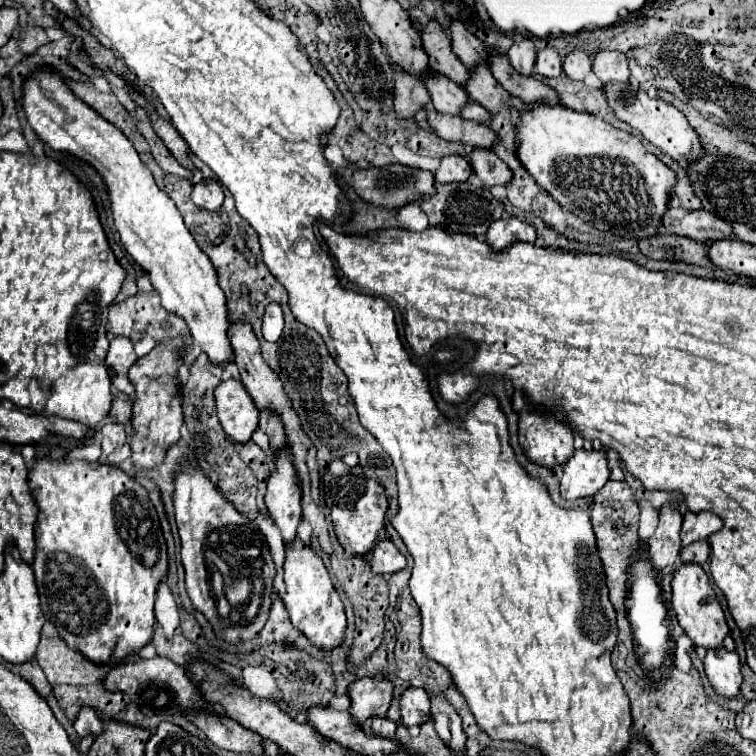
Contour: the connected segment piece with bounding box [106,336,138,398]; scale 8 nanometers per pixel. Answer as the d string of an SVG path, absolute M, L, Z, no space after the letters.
M118 336L118 338L114 338L114 340L110 342L106 366L108 366L108 368L114 372L114 376L116 376L116 378L112 378L112 384L114 384L120 392L128 394L130 398L134 398L134 384L128 380L128 370L130 370L130 366L132 366L136 360L138 360L138 356L136 356L136 352L134 352L134 348L132 348L132 344L130 344L128 338Z

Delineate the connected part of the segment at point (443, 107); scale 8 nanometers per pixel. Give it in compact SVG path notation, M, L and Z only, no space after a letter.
M428 70L424 76L424 86L432 98L432 104L438 112L444 114L460 114L460 108L468 102L466 92L462 90L462 86L458 86L452 80L446 80L446 76L440 76L434 70Z

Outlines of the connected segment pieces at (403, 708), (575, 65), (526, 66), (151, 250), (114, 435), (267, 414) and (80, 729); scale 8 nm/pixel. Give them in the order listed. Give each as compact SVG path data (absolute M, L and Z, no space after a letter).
M408 688L402 694L400 700L400 716L402 724L406 728L410 726L422 726L426 720L430 720L430 700L424 688Z
M572 50L564 58L564 72L572 80L584 80L584 76L592 70L592 60L584 50Z
M522 38L518 42L514 42L508 50L510 56L510 64L524 76L530 76L534 70L534 62L536 62L536 48L534 42L530 38Z
M42 68L40 74L26 80L24 112L34 132L52 150L70 152L90 162L102 174L110 192L114 224L122 244L150 276L154 290L162 298L162 306L186 320L192 340L202 346L212 362L230 360L232 346L226 336L230 326L226 296L218 286L216 270L184 226L176 204L156 186L152 172L140 160L132 142L90 106L80 102L52 68Z
M104 424L100 428L100 434L102 434L102 458L100 460L106 460L106 454L120 450L126 442L126 430L122 424Z
M264 408L260 410L260 428L264 428L264 432L268 434L270 438L270 450L274 452L276 448L280 448L280 444L286 444L286 434L284 434L284 424L282 424L282 418Z
M84 706L84 708L78 712L78 718L76 718L76 722L74 722L74 728L76 728L76 732L78 732L80 738L84 738L86 734L98 736L98 734L104 730L104 726L102 726L100 716L96 714L96 710L92 710L92 708L88 708L88 706Z

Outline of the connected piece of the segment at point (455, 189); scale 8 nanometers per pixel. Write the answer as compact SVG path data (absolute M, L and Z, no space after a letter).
M470 182L460 184L438 184L436 194L422 200L420 208L426 212L430 226L442 226L450 234L470 234L482 240L482 232L504 214L504 204L492 196L488 188L472 186Z

